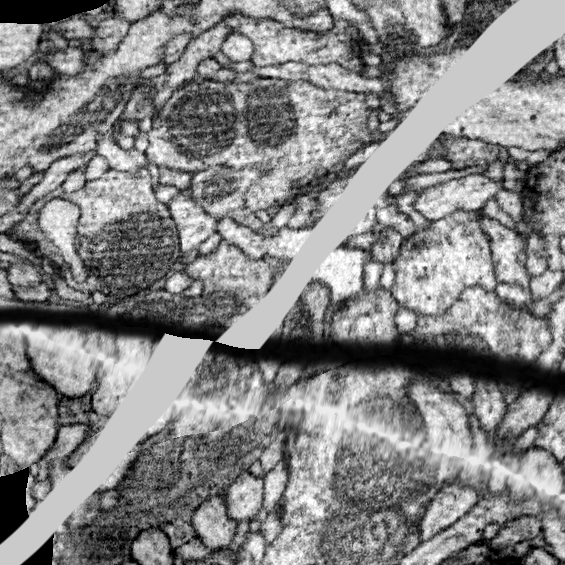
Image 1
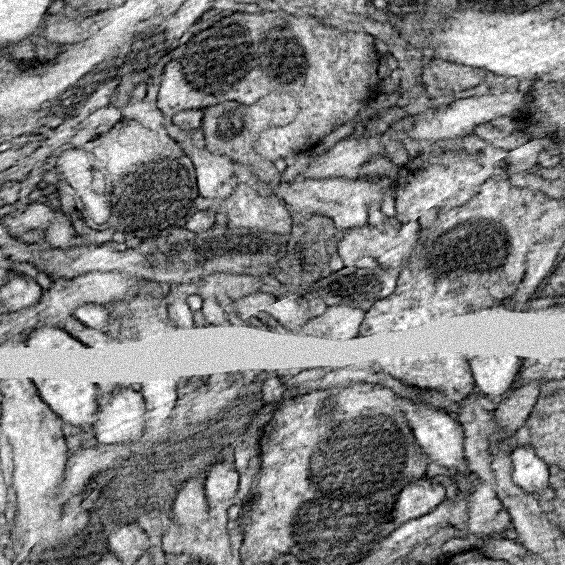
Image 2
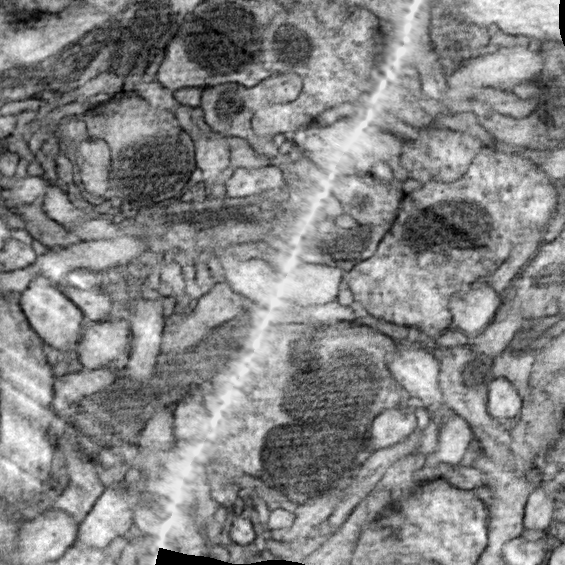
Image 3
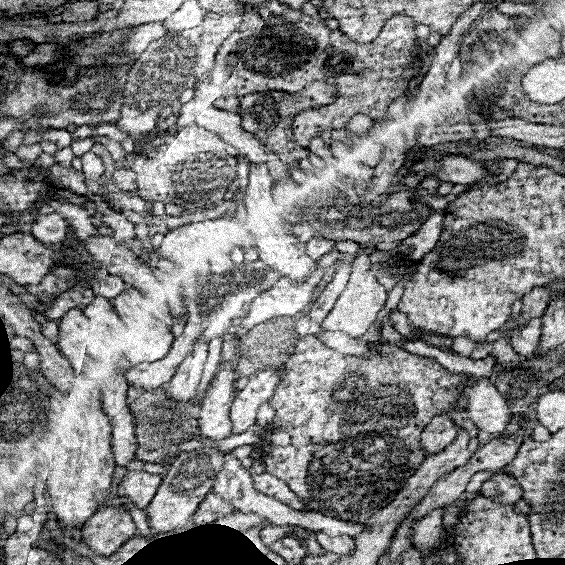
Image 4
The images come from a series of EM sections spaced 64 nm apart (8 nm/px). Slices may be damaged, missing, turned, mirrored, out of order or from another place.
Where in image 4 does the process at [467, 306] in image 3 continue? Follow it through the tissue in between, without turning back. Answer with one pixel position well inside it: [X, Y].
[527, 339]

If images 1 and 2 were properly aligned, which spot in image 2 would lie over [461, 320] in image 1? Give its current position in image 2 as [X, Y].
[478, 207]

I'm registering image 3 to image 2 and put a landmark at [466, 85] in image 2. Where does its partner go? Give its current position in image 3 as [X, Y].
[475, 44]

